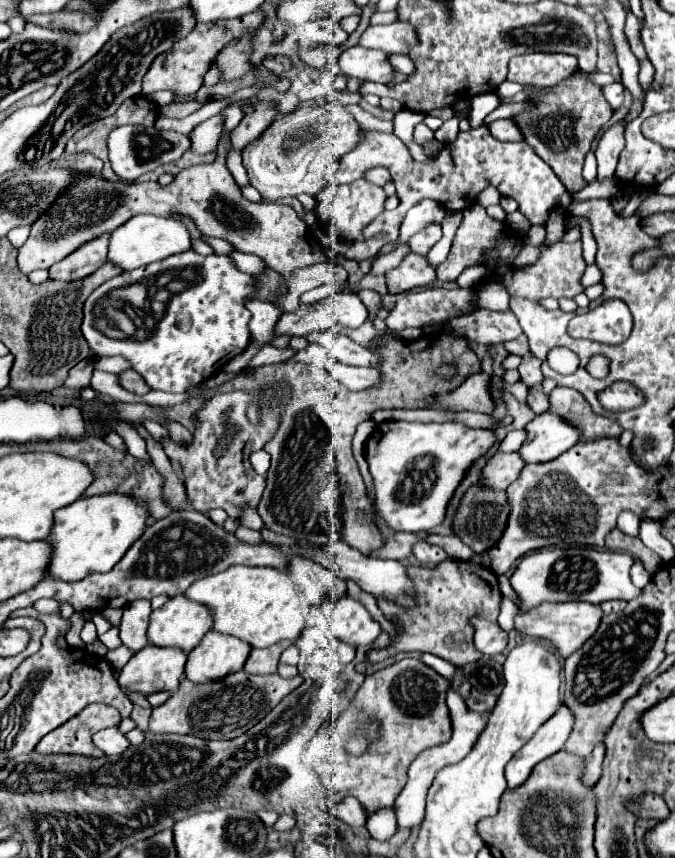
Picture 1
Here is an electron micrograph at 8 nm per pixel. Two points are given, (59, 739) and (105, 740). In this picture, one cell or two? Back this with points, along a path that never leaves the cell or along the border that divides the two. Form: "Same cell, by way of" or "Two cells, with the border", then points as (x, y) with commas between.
Two cells, with the border (104, 756), (103, 751), (94, 744), (92, 738), (95, 736), (95, 733), (117, 725)

